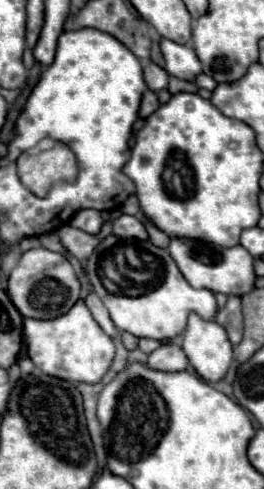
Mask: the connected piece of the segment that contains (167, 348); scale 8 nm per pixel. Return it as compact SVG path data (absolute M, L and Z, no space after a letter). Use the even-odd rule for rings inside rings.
M165 343L149 355L147 367L155 369L155 371L173 373L173 371L185 371L189 367L189 361L187 361L185 353L181 351L181 347Z

